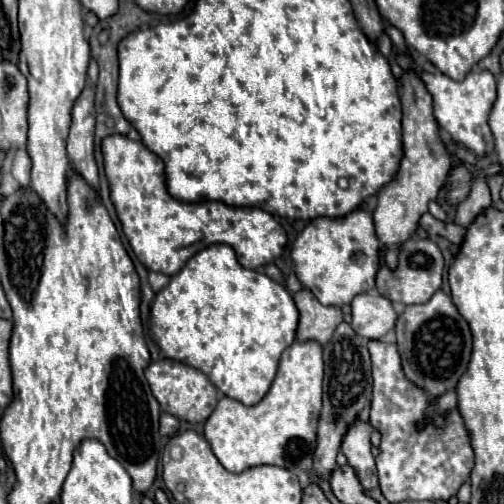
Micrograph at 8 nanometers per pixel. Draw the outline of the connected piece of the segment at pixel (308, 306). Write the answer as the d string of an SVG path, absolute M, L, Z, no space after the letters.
M307 289L293 295L297 309L299 309L299 327L297 327L297 339L299 341L315 341L319 345L325 345L335 327L343 321L339 307L325 307L321 305L315 295Z

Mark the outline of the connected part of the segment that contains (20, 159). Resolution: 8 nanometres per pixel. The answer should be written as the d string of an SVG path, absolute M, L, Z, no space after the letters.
M21 147L21 149L17 149L17 153L15 153L13 169L11 169L13 179L19 183L21 189L27 189L27 187L29 187L29 173L31 173L31 159L29 159L25 147Z

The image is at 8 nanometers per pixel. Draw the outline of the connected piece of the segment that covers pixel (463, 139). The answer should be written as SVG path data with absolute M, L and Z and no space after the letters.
M489 71L469 73L463 81L453 81L443 73L421 73L429 93L433 95L433 113L443 131L447 131L457 143L463 143L479 157L487 155L491 145L491 131L487 125L489 111L497 95L497 79Z

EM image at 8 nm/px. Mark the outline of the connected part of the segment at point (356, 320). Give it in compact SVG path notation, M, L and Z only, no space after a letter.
M361 293L351 301L351 327L365 339L381 339L395 327L395 309L387 297Z

